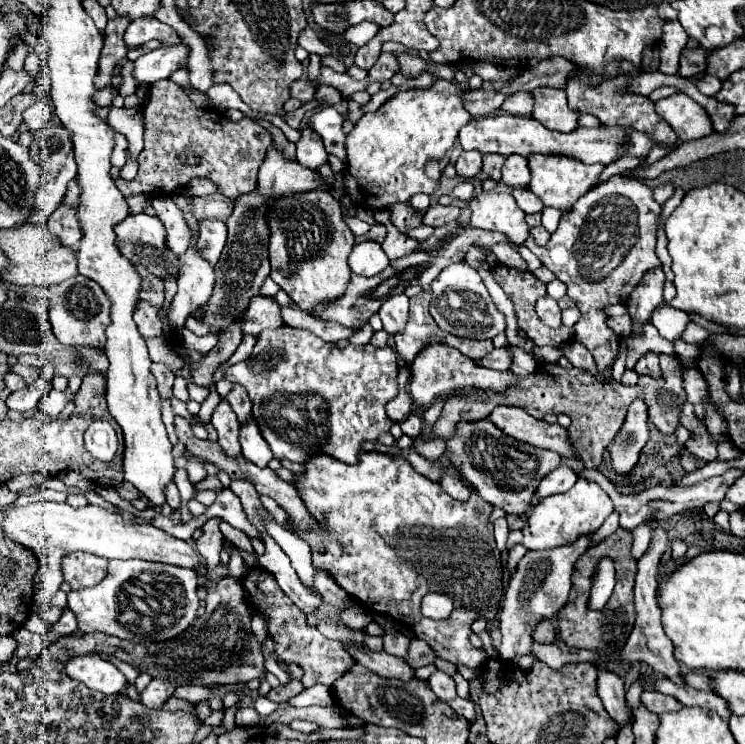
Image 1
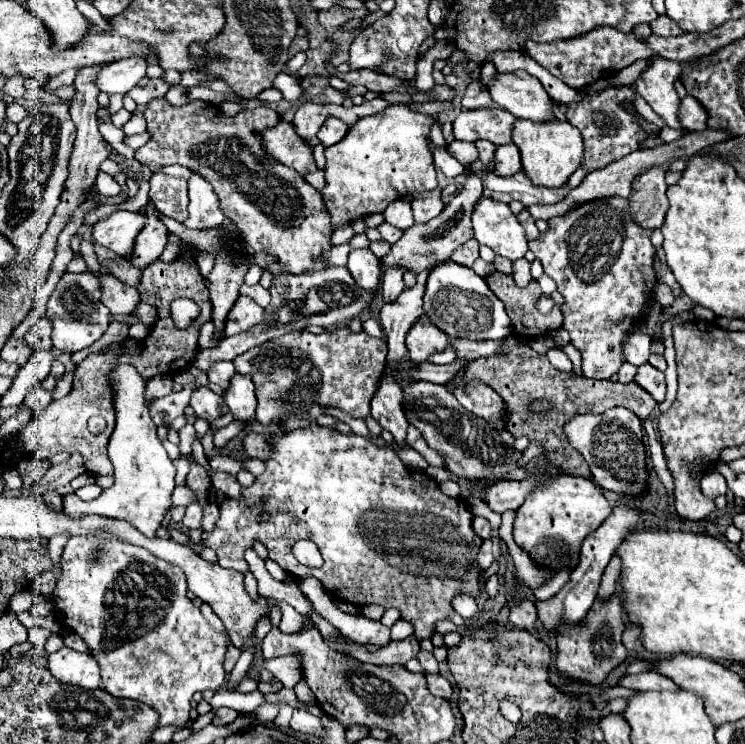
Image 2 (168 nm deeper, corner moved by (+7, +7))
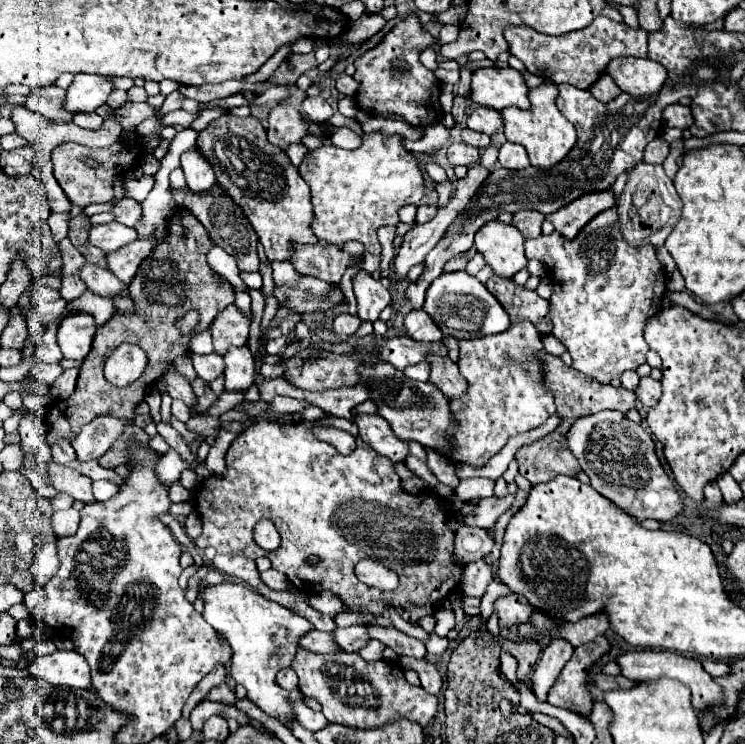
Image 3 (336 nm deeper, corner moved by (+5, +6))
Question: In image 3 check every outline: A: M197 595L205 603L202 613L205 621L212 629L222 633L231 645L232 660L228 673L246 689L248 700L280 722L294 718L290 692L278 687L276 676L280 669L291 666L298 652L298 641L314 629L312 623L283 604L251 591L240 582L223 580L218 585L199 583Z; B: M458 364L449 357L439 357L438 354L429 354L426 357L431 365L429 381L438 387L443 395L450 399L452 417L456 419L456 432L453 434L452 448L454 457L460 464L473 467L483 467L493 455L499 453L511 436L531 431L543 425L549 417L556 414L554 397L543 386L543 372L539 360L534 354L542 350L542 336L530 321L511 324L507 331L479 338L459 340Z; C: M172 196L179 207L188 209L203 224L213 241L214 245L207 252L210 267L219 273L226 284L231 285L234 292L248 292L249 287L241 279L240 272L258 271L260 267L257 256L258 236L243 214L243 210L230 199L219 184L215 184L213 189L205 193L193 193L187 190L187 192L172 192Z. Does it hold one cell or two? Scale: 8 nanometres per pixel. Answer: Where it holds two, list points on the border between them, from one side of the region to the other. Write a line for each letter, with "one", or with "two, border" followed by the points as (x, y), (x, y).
A: one
B: two, border (458, 364), (457, 368), (466, 381), (467, 389), (462, 396), (454, 397), (450, 400)
C: two, border (214, 244), (218, 244), (234, 259), (239, 272)

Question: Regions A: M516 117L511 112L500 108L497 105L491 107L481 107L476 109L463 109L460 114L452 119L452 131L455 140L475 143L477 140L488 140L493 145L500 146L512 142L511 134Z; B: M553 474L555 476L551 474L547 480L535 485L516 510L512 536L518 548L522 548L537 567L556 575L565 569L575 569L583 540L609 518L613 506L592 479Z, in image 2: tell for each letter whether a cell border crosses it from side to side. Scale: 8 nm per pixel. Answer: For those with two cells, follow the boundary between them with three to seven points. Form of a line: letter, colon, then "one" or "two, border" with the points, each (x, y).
A: one
B: one

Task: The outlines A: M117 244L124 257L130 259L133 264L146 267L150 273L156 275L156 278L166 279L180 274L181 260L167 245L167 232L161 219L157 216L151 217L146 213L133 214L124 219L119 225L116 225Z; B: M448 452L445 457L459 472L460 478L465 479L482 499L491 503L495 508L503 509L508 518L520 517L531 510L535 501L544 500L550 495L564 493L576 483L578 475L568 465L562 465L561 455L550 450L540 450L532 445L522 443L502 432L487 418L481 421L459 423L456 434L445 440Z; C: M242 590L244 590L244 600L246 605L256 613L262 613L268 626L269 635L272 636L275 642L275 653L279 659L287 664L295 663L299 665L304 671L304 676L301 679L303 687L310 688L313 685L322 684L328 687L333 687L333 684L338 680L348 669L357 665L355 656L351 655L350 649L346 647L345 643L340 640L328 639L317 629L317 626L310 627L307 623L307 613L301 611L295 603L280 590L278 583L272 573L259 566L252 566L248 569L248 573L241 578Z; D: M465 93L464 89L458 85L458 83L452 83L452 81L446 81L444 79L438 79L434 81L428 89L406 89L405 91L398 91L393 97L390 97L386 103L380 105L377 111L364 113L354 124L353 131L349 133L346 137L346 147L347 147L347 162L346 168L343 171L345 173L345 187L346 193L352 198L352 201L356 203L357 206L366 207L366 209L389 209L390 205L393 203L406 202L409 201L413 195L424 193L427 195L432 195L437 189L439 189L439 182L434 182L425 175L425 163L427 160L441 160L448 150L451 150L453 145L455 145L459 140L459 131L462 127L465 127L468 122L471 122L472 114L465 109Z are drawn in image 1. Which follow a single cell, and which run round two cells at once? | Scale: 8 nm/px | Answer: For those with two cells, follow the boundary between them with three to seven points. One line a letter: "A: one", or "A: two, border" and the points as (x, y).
A: one
B: two, border (561, 464), (554, 468), (539, 483), (535, 491), (535, 500)
C: one
D: one

